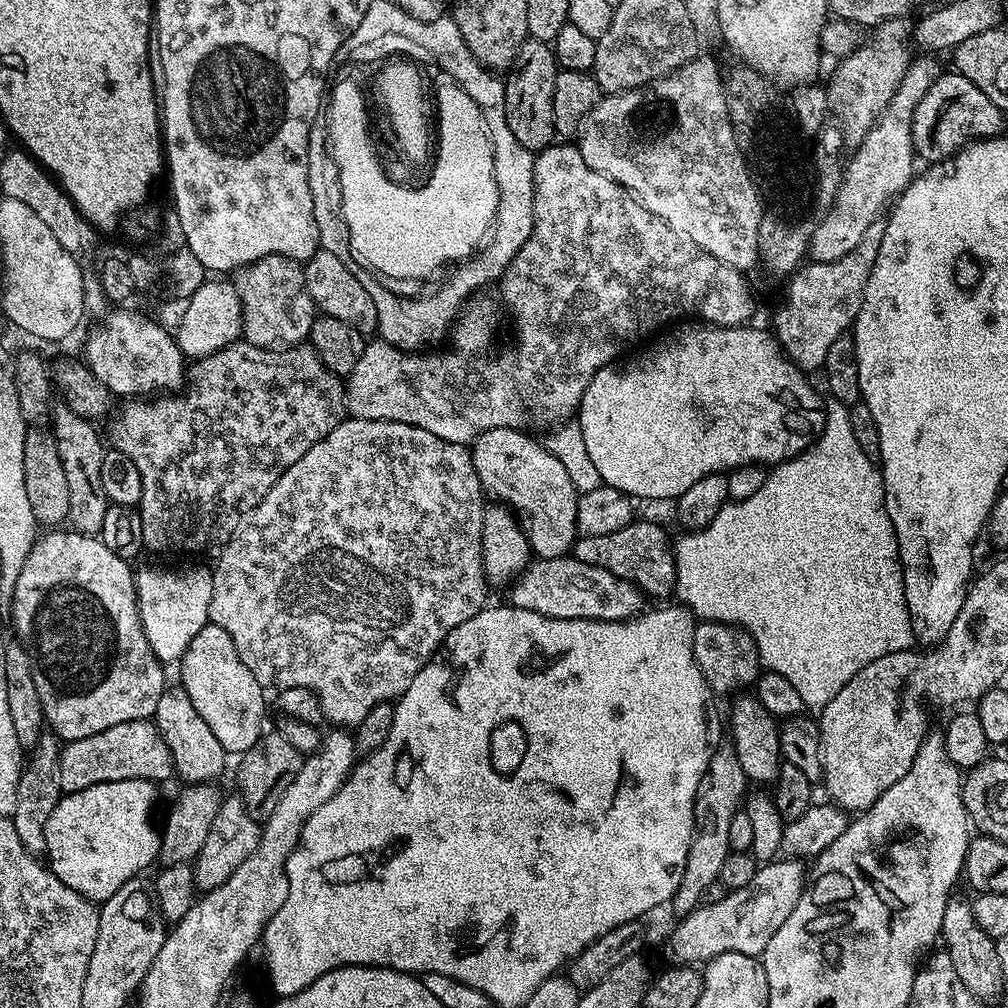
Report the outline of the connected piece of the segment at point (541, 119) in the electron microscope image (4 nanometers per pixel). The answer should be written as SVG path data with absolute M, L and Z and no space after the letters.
M531 38L522 42L518 54L512 59L511 68L507 69L504 89L506 90L506 122L510 131L522 146L526 146L533 154L539 154L549 147L557 139L556 127L554 126L554 82L558 65L556 53L551 43Z

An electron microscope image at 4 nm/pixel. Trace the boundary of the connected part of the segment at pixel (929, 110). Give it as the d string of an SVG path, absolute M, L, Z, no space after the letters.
M955 70L945 71L922 94L922 102L916 104L912 115L912 146L919 159L936 166L951 160L961 149L977 140L996 138L1004 128L1005 113L970 78L960 75Z

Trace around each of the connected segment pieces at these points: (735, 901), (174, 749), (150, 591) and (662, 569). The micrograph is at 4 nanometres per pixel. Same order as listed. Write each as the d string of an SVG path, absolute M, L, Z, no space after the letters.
M777 858L771 862L759 865L754 874L754 879L741 888L731 889L721 901L713 904L701 903L688 916L679 921L680 925L672 932L672 956L673 961L684 966L700 966L709 960L713 960L718 954L737 952L747 956L759 957L768 945L768 940L774 938L774 934L790 918L790 910L798 906L798 898L806 890L806 868L796 858Z
M179 686L165 687L162 698L158 698L158 710L154 717L156 729L162 734L166 746L170 746L172 766L177 777L184 779L185 785L207 784L215 781L215 776L224 772L226 753L222 742L214 738L210 726L202 719L202 714L194 710L194 702L186 694L186 690Z
M136 568L136 605L140 611L140 627L148 640L148 648L161 664L179 662L186 646L194 642L194 634L209 623L208 607L212 593L212 574L204 568Z
M633 519L631 524L614 530L614 534L580 536L573 544L571 555L578 562L608 570L618 578L635 584L645 597L669 596L676 591L676 557L674 544L656 524L648 520Z

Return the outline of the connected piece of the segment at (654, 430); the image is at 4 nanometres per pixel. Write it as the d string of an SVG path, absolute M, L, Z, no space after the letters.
M684 322L676 327L668 330L673 332L665 331L659 337L661 340L657 344L649 343L647 345L649 348L641 356L636 356L633 360L613 362L598 370L594 378L590 378L590 386L586 386L586 394L582 394L578 423L582 430L582 439L586 441L586 450L603 483L616 488L619 492L625 492L637 501L672 502L677 496L686 494L686 490L690 490L690 486L694 486L698 478L706 478L712 472L728 474L731 473L731 468L744 468L747 464L775 466L781 464L783 460L794 458L800 452L805 452L819 438L820 431L824 429L825 401L823 399L820 401L819 394L808 385L809 377L785 356L784 349L780 347L771 331L763 332L760 328L752 328L753 326L722 328L707 322Z

